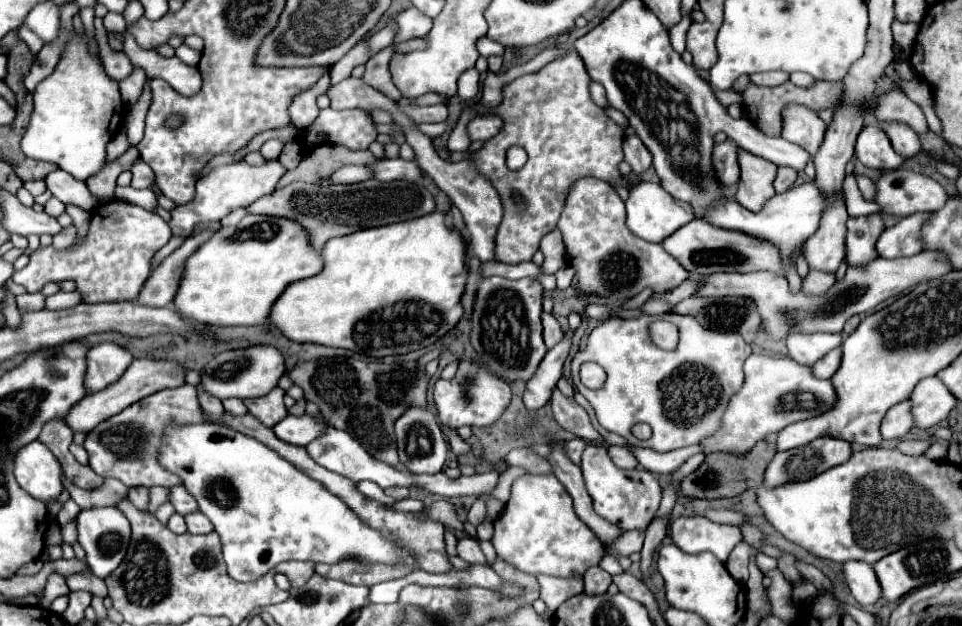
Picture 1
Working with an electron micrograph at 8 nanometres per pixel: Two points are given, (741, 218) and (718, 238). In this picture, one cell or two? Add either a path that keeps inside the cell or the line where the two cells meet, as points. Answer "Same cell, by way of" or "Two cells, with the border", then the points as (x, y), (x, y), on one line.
Two cells, with the border (705, 219), (717, 227), (744, 231), (749, 235), (771, 240), (771, 243), (774, 243), (779, 248), (779, 251), (782, 252), (782, 258), (786, 262)

